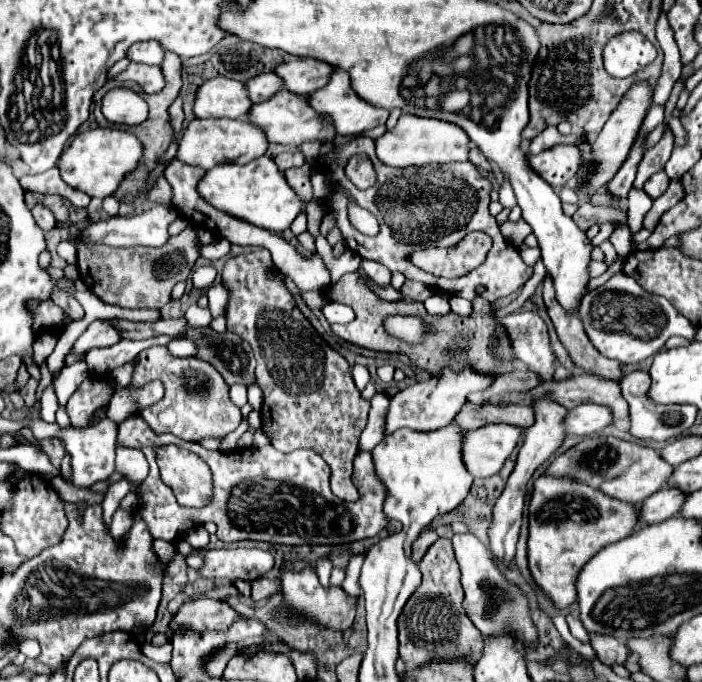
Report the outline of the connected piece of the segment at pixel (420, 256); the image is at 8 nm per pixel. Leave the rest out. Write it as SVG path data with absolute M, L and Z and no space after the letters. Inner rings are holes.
M468 232L456 246L450 248L422 248L410 254L424 272L442 278L458 278L480 266L488 254L492 240L484 232Z

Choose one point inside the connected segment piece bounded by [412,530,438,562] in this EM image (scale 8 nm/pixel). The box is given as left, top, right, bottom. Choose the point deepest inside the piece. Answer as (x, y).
(426, 538)

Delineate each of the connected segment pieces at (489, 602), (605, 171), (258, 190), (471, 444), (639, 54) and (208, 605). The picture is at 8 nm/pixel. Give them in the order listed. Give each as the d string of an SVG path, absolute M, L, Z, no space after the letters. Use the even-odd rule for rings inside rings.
M472 532L454 534L452 544L454 544L454 554L456 554L456 560L460 564L462 580L464 580L462 582L464 592L466 592L464 608L466 608L466 614L470 616L472 624L484 636L494 636L494 634L500 634L500 632L510 632L522 644L526 644L526 646L534 644L538 640L538 632L536 632L536 626L534 626L534 622L530 618L526 596L514 584L510 584L504 578L504 574L492 562L488 548Z
M646 80L640 82L640 84L634 84L634 88L630 88L630 92L626 92L626 96L622 98L622 104L618 104L618 108L612 112L610 120L606 122L606 126L602 128L598 140L592 146L592 156L594 156L596 164L594 164L594 174L590 176L590 180L586 184L588 190L598 190L606 182L610 182L614 178L614 174L618 172L618 168L628 158L628 152L630 152L632 144L636 142L638 132L640 132L640 126L642 126L642 122L646 118L646 112L650 108L652 92L654 90L652 90L652 86Z
M260 156L250 164L214 166L198 182L198 194L206 198L206 202L214 204L214 208L220 208L220 212L230 212L230 216L238 216L238 220L248 220L250 224L258 224L270 232L284 232L290 228L292 220L304 208L274 160L268 156Z
M486 424L478 430L468 430L462 444L466 470L474 478L494 476L514 450L520 430L510 424Z
M624 31L608 40L602 56L604 68L610 76L626 78L652 62L657 56L657 50L640 32Z
M198 598L186 602L178 614L170 622L170 630L176 632L178 628L190 628L196 632L216 630L222 632L224 628L230 628L234 620L240 620L240 616L228 602L224 600L212 600L212 598Z

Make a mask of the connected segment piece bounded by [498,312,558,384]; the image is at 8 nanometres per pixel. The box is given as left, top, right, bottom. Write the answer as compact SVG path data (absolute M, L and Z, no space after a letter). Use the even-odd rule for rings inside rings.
M522 312L498 318L498 322L508 330L516 358L528 364L534 374L538 374L540 384L546 384L546 380L554 380L558 358L552 352L544 320L536 312Z

